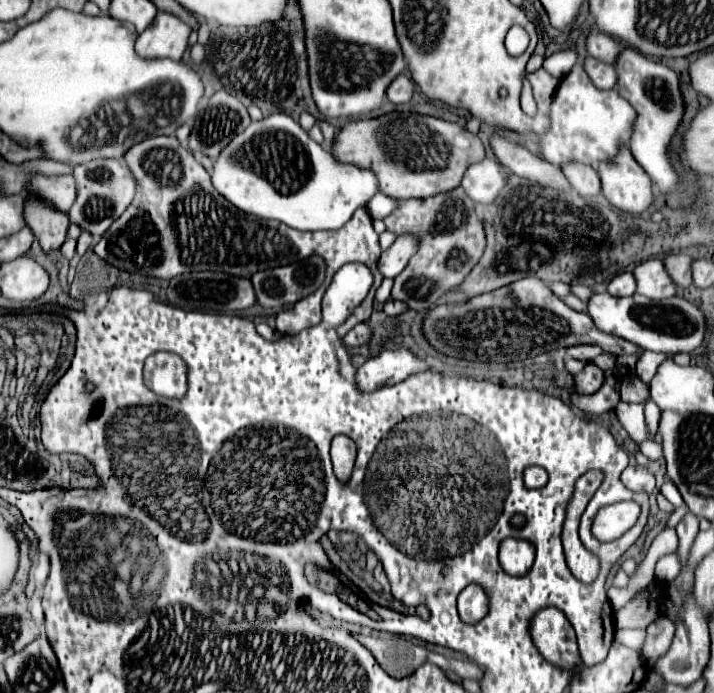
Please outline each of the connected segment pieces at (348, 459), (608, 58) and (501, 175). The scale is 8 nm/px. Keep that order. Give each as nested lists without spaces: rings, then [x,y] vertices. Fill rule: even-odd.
[[[337,435],[331,443],[331,459],[333,459],[333,471],[335,477],[341,483],[347,483],[351,473],[353,473],[353,465],[357,455],[357,448],[354,441],[345,435]]]
[[[589,33],[585,39],[585,47],[587,53],[599,61],[605,61],[609,65],[615,63],[617,53],[621,51],[621,45],[617,41],[613,41],[609,35],[603,33]]]
[[[489,159],[469,165],[463,177],[463,189],[475,203],[483,205],[495,201],[503,185],[505,185],[505,171],[495,161]]]

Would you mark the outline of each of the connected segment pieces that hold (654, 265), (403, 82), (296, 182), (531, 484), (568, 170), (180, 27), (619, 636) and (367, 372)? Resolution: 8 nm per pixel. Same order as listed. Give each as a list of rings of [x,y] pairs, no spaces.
[[[649,259],[649,261],[639,263],[633,269],[633,275],[637,283],[635,293],[639,295],[645,295],[649,299],[669,299],[677,293],[677,287],[667,275],[661,259]]]
[[[397,75],[387,87],[387,99],[393,103],[409,103],[413,95],[413,81],[407,75]]]
[[[285,113],[251,121],[243,133],[233,137],[215,159],[211,181],[237,209],[261,219],[281,221],[299,231],[341,229],[357,207],[367,205],[379,193],[369,169],[333,161],[333,155]]]
[[[529,467],[525,471],[525,485],[529,489],[545,487],[545,483],[547,483],[547,471],[543,467]]]
[[[569,161],[563,167],[563,175],[567,177],[569,185],[581,195],[581,197],[597,197],[601,193],[601,181],[593,167]]]
[[[157,13],[153,25],[149,25],[135,43],[135,51],[139,57],[147,59],[163,59],[169,57],[179,61],[187,49],[189,25],[185,25],[179,17],[171,13]]]
[[[641,629],[617,631],[617,633],[615,633],[615,639],[617,639],[621,645],[639,651],[639,649],[641,649],[641,641],[645,641],[645,631],[641,631]]]
[[[395,349],[395,351],[383,351],[377,357],[367,359],[357,369],[357,389],[363,393],[371,393],[379,387],[385,387],[391,379],[391,383],[403,381],[403,377],[409,377],[417,371],[427,371],[427,363],[415,357],[407,349]]]

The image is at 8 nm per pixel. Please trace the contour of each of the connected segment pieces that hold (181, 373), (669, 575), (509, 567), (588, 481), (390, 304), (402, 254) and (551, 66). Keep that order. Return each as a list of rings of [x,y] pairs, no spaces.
[[[153,353],[145,361],[145,385],[161,397],[181,399],[187,393],[187,365],[181,357],[167,357],[167,353]]]
[[[671,553],[671,555],[665,555],[657,561],[657,567],[655,567],[655,577],[659,581],[671,581],[679,575],[681,571],[681,565],[679,565],[679,555],[677,553]]]
[[[505,539],[499,549],[499,561],[505,573],[521,577],[529,573],[533,561],[535,561],[535,549],[529,545],[529,541],[521,539]]]
[[[587,471],[575,485],[575,493],[573,493],[573,499],[591,499],[593,493],[599,489],[603,481],[603,473],[601,471]]]
[[[387,301],[385,305],[383,305],[383,311],[389,315],[389,317],[399,317],[401,313],[405,313],[405,311],[409,311],[409,305],[407,303],[403,303],[403,301]]]
[[[403,233],[395,239],[395,243],[383,251],[381,259],[379,259],[379,271],[383,273],[383,277],[395,279],[405,265],[409,263],[409,259],[417,253],[419,241],[413,237],[413,233]]]
[[[567,49],[567,51],[555,51],[553,55],[549,55],[545,61],[543,61],[543,69],[547,73],[551,73],[553,77],[561,79],[565,77],[565,73],[569,73],[569,69],[575,65],[577,61],[577,53],[573,49]]]

